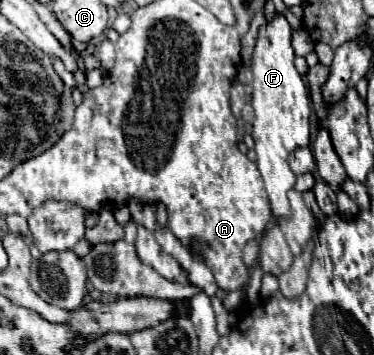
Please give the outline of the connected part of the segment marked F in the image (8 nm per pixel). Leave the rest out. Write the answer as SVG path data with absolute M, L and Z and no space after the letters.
M277 16L271 24L261 26L253 52L253 140L257 152L257 168L269 194L271 212L275 218L289 218L287 192L295 186L295 174L289 168L287 156L301 146L309 146L309 116L311 100L301 74L295 70L295 54L291 48L291 28L285 16Z

